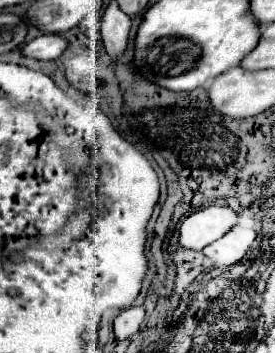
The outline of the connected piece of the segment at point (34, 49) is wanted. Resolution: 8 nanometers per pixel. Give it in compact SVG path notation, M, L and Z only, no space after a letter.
M41 35L33 41L27 41L21 47L21 55L23 57L31 57L31 59L39 59L39 61L51 61L57 59L67 47L67 41L59 35Z

